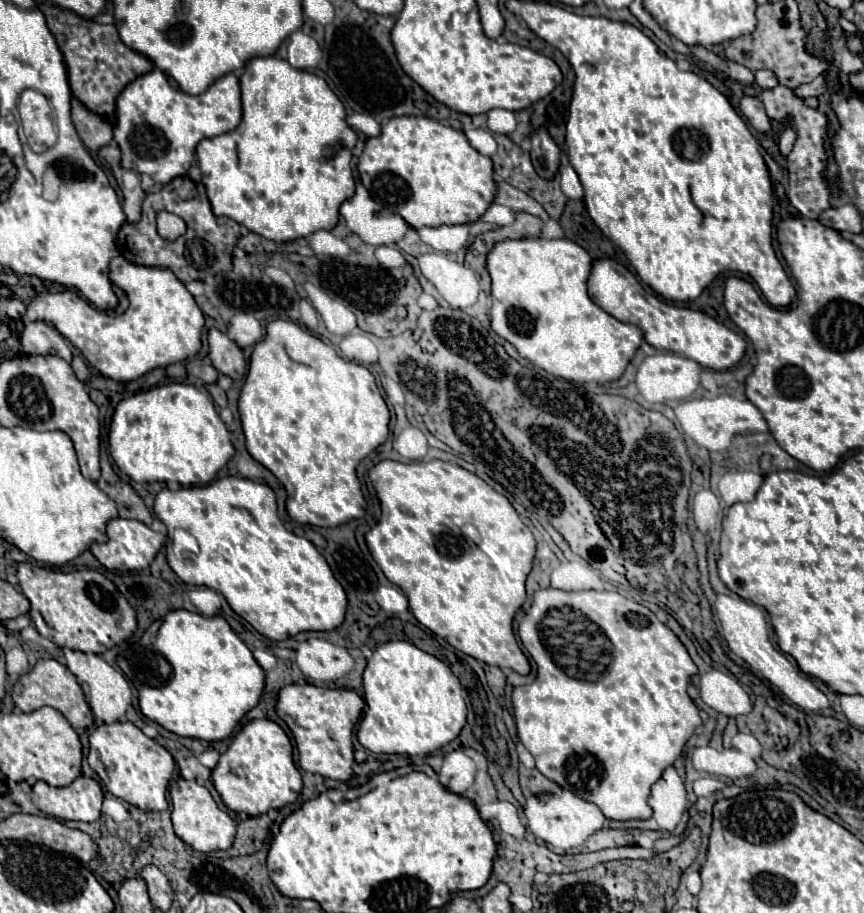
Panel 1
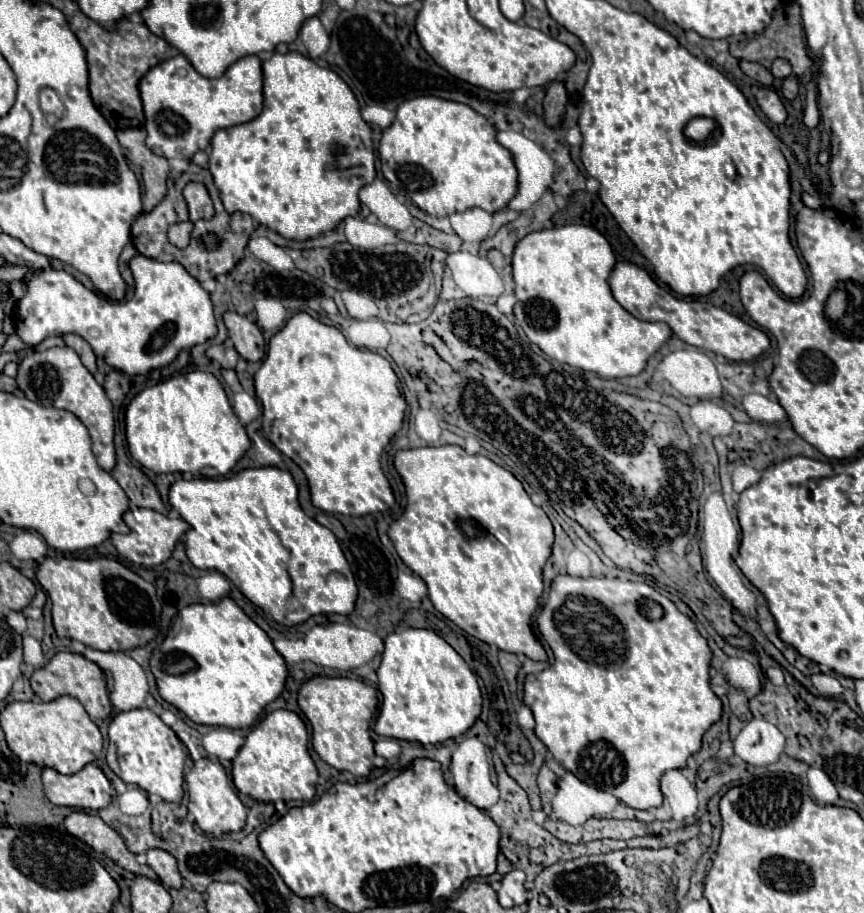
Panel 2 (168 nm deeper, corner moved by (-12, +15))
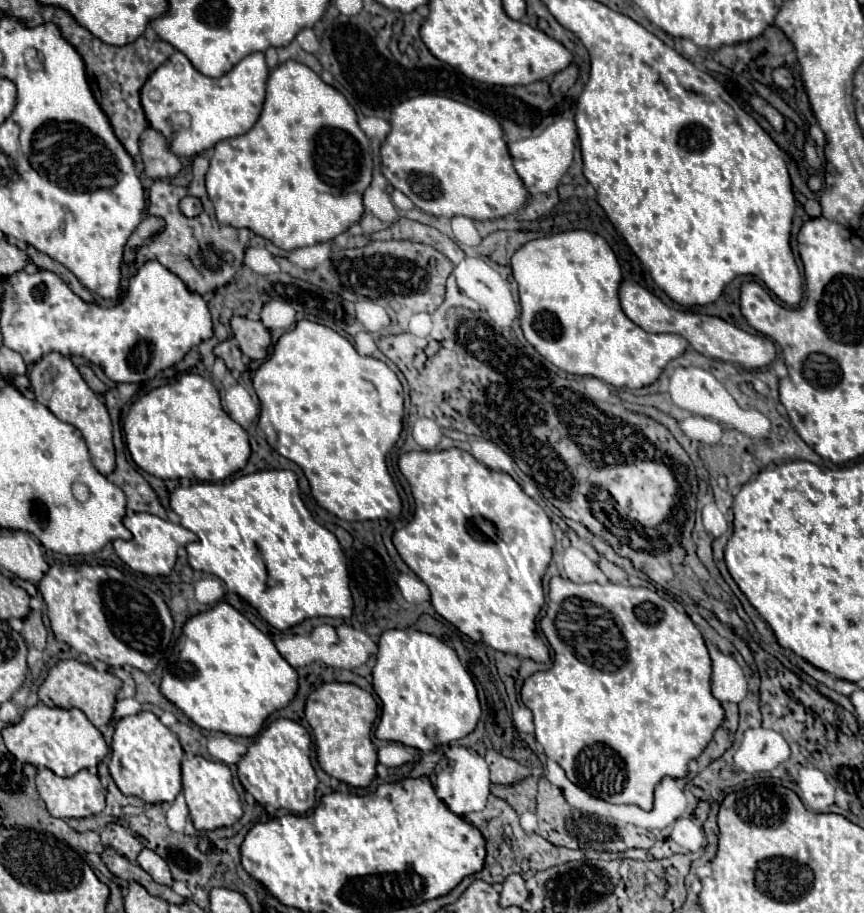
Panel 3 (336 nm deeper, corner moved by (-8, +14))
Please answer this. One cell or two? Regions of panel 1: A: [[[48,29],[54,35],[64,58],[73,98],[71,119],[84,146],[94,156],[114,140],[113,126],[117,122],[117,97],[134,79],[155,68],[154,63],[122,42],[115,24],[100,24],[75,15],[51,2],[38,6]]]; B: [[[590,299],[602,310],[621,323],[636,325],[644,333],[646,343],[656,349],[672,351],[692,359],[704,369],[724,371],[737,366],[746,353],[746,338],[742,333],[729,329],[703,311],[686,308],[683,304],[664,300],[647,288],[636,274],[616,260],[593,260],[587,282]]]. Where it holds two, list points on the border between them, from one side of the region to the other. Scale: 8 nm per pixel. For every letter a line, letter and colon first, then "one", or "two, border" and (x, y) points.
A: two, border (73, 98), (75, 97), (88, 110), (97, 114), (112, 126)
B: one

